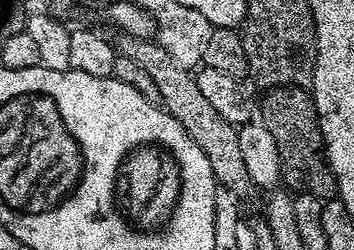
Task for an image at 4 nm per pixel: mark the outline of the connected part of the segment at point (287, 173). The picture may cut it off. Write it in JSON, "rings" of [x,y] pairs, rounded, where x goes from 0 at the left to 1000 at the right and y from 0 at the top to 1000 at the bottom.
{"rings":[[[822,344],[774,352],[743,376],[746,404],[729,416],[729,464],[785,584],[794,724],[805,740],[814,732],[811,748],[828,772],[887,776],[910,808],[941,796],[952,780],[949,704],[927,656],[927,604],[915,596],[915,540],[879,380],[862,356]]]}

